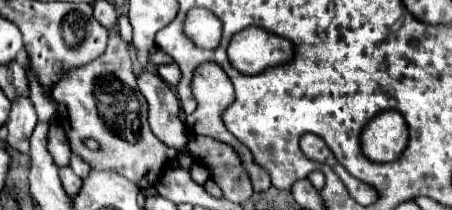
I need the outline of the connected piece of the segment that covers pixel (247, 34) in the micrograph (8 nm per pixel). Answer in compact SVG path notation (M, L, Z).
M252 26L236 33L228 47L228 59L240 73L260 73L266 67L292 59L292 43Z

